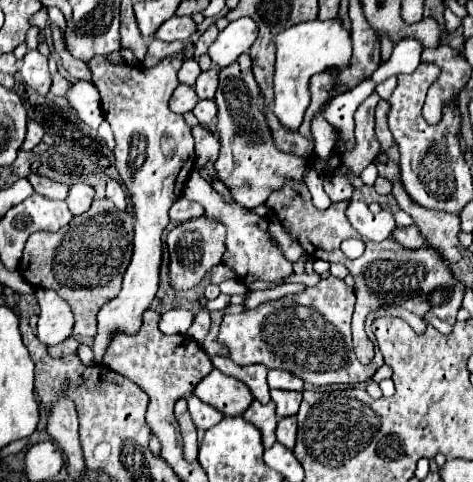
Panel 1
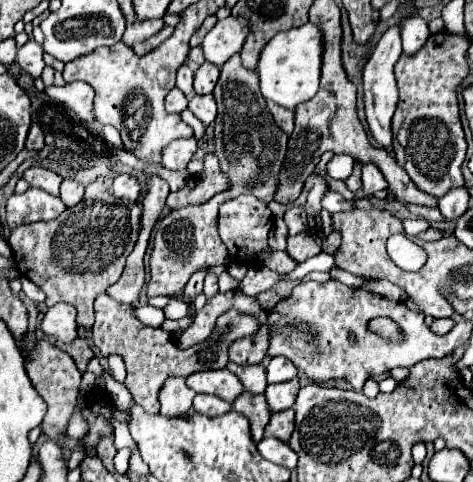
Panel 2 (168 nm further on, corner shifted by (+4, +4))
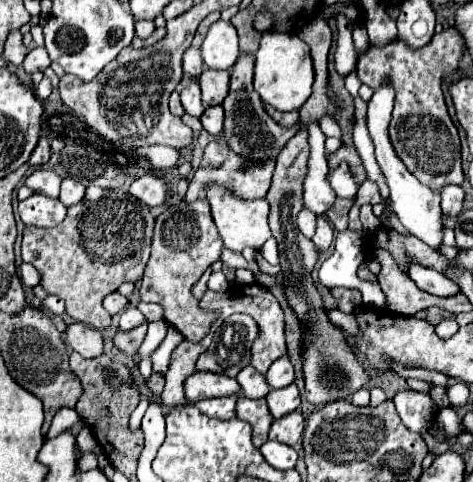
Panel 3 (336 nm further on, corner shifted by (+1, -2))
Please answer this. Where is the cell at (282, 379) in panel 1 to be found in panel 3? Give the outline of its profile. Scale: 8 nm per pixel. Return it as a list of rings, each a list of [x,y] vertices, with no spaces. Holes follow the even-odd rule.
[[[286,356],[278,358],[270,366],[270,370],[266,372],[266,382],[270,384],[270,388],[286,388],[294,382],[294,368]]]

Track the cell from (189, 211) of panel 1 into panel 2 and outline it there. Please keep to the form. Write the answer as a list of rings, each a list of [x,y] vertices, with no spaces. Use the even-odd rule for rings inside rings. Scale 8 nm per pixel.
[[[207,154],[205,162],[203,162],[205,168],[199,174],[191,176],[181,190],[171,192],[167,196],[167,208],[169,210],[185,208],[185,206],[191,206],[191,204],[203,204],[211,196],[229,188],[227,176],[223,176],[221,168],[219,168],[219,172],[215,168],[211,168],[211,162],[217,162],[215,154]]]

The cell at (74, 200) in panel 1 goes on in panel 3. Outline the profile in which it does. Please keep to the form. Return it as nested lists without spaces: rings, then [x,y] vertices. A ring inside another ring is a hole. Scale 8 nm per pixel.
[[[64,178],[62,180],[62,190],[60,190],[60,202],[68,208],[78,204],[84,198],[84,184],[72,180],[72,178]]]

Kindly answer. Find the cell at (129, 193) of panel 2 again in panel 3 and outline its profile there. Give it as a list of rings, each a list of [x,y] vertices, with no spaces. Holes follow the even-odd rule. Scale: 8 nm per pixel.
[[[144,174],[138,180],[134,180],[130,184],[128,190],[136,200],[144,202],[146,206],[160,206],[166,200],[166,192],[168,186],[164,182],[162,176],[154,176],[154,174]]]

